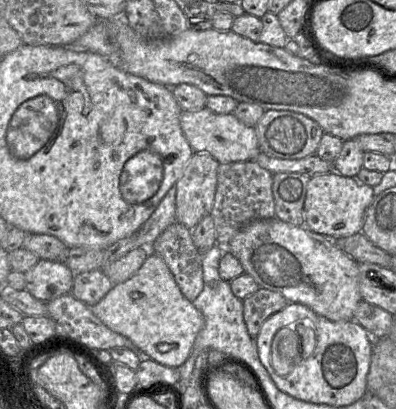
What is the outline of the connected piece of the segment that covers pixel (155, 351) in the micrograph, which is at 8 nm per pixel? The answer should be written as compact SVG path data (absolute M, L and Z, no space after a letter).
M152 252L133 277L123 283L114 284L99 303L89 307L109 329L128 338L144 358L172 368L178 368L186 362L198 333L204 327L201 312L182 294L165 261Z

